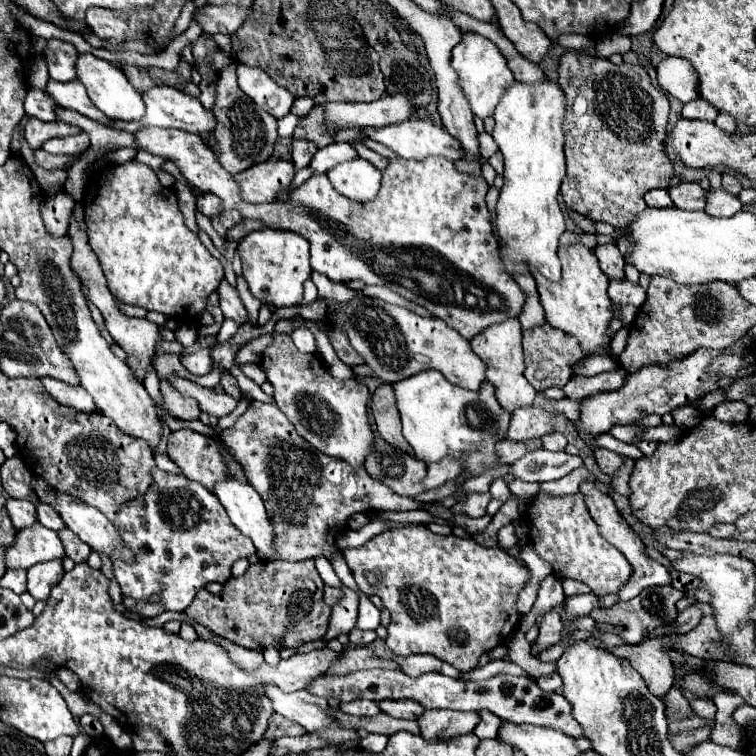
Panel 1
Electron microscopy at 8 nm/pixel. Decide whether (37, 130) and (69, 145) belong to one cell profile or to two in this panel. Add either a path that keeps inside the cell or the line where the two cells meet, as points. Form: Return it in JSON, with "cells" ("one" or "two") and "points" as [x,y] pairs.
{"cells":"two","points":[[42,147],[42,144],[44,144],[46,140],[51,140],[52,138],[57,137],[76,135],[79,134],[81,131]]}

